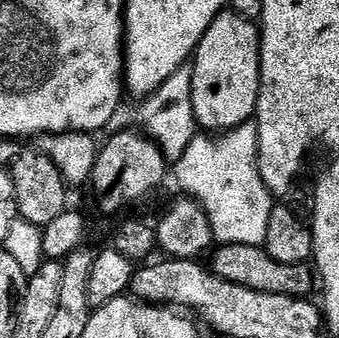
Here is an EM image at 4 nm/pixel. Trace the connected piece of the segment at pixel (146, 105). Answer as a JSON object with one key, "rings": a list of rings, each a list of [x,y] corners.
{"rings":[[[184,66],[160,86],[151,96],[143,96],[137,102],[123,102],[119,104],[116,114],[108,122],[104,130],[107,137],[115,136],[121,132],[140,132],[150,137],[160,146],[167,162],[179,160],[188,150],[188,146],[199,135],[200,129],[196,122],[196,114],[192,110],[192,74],[193,67]]]}

